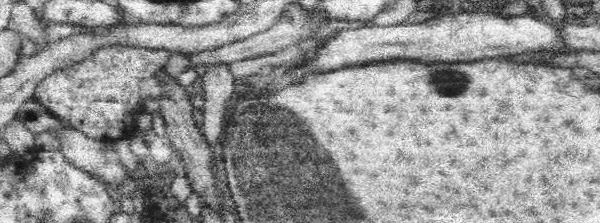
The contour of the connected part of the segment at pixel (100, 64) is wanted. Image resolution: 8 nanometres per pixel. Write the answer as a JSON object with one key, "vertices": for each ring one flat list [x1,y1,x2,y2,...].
{"vertices":[[104,47,98,49,73,67,59,70,45,78,35,90,35,100,56,118,66,120,73,129,80,130,92,138,112,142,125,138,135,130,134,118,140,106,140,81,150,78,160,66,165,66,169,51,136,47]]}

